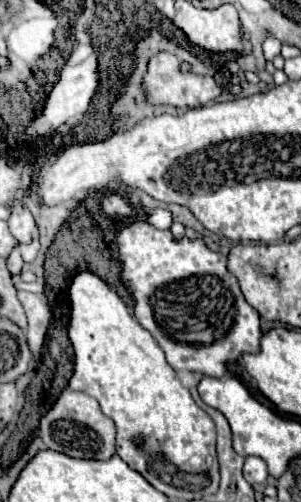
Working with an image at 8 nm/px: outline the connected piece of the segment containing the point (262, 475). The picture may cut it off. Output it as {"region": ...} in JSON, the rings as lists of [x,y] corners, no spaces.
{"region":[[[248,456],[244,462],[244,478],[250,484],[264,484],[268,478],[268,470],[266,470],[266,462],[262,458],[256,456]]]}

